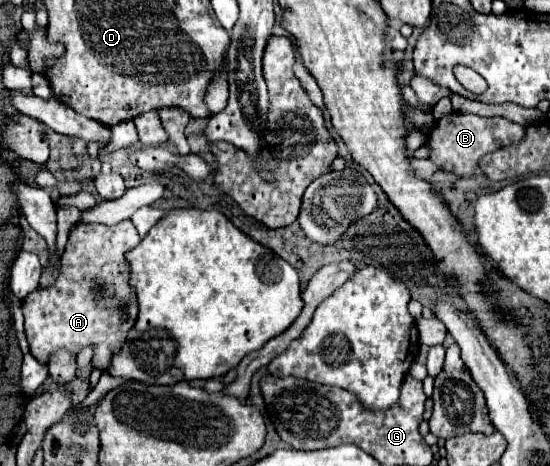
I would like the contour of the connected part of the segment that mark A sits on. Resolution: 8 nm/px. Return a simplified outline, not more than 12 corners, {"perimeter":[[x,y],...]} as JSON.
{"perimeter":[[132,221],[78,225],[62,273],[22,301],[30,353],[94,347],[136,323]]}

